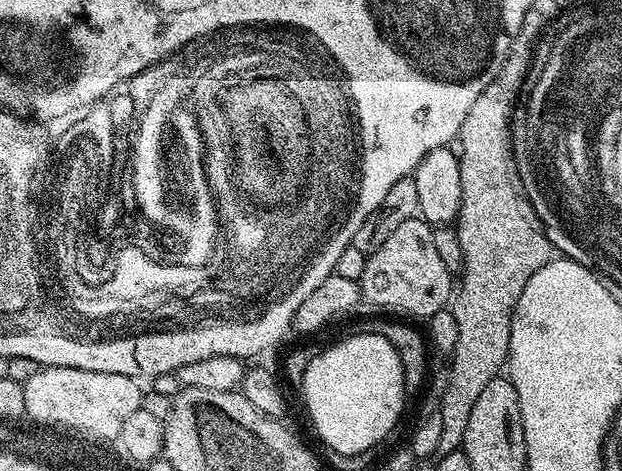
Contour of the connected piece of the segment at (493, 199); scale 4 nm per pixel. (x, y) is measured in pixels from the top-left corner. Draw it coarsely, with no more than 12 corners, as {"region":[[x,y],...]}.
{"region":[[521,65],[461,124],[459,343],[438,454],[506,368],[513,309],[555,257],[513,162]]}

